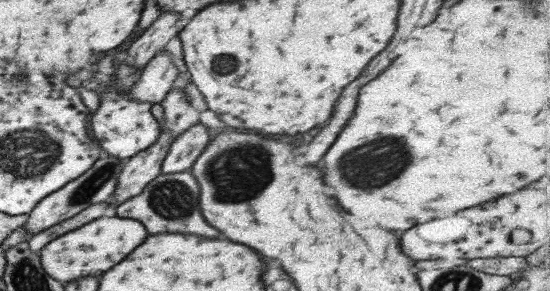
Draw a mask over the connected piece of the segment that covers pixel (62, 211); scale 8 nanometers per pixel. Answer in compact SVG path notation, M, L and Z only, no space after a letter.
M103 154L103 156L93 163L93 166L87 172L78 176L75 180L71 180L63 188L45 196L29 213L30 217L26 224L24 224L27 236L33 238L35 234L47 230L47 228L50 228L54 224L59 224L62 220L75 216L89 205L103 202L113 196L120 172L127 161L127 159L121 160L120 158L116 158L116 156Z

